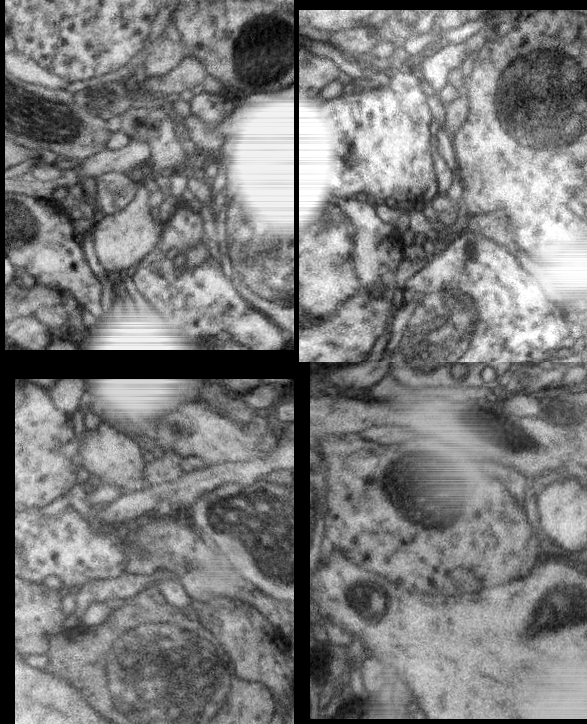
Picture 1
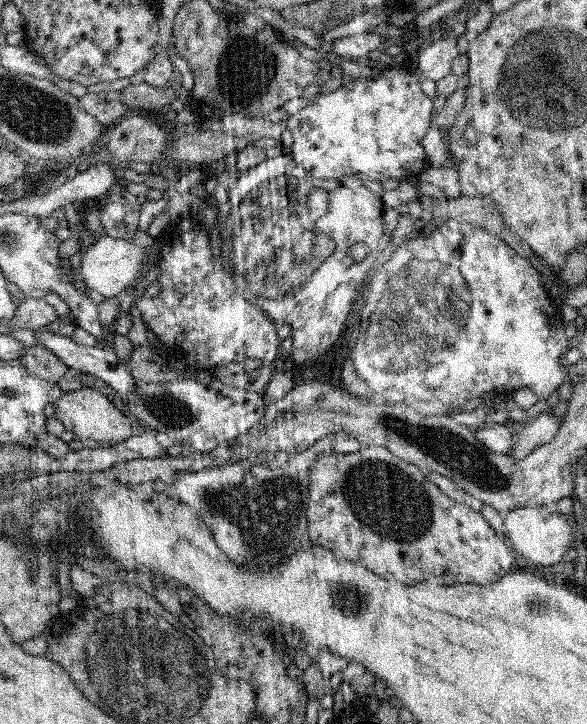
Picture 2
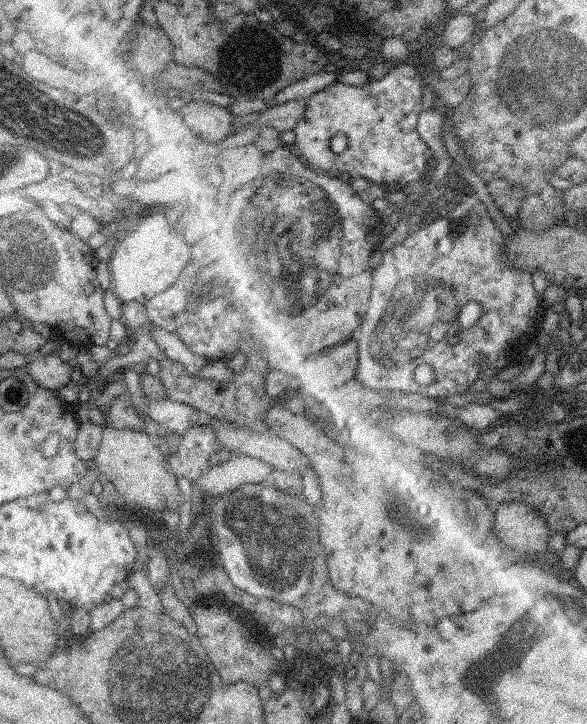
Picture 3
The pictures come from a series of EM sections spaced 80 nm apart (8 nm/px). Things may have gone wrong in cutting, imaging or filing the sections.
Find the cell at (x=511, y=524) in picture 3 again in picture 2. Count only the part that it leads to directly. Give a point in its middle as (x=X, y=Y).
(x=541, y=537)

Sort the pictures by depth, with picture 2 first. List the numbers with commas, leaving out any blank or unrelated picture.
2, 1, 3

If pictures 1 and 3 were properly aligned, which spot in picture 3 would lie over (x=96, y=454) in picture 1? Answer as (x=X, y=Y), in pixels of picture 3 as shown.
(x=99, y=448)

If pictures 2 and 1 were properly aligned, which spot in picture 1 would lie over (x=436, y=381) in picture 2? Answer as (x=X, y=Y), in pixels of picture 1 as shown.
(x=470, y=369)

